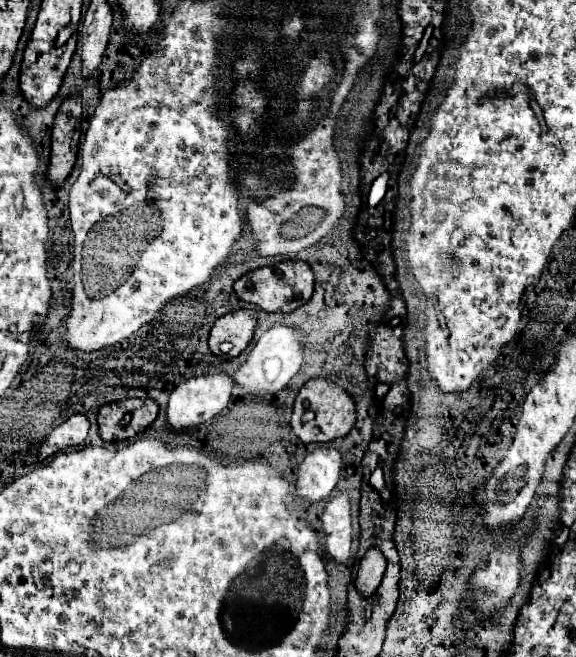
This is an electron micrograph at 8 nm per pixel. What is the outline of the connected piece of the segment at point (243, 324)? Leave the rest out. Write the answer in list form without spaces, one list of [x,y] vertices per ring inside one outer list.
[[[238,310],[232,314],[226,314],[218,318],[210,330],[210,352],[214,356],[220,356],[218,346],[222,342],[232,342],[232,358],[236,358],[252,340],[256,328],[256,312],[254,310]]]

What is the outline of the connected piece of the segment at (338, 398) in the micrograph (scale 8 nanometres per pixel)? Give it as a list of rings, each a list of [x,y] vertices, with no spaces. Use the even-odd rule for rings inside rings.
[[[314,378],[310,382],[306,382],[302,386],[302,390],[298,392],[296,400],[294,400],[294,408],[292,408],[292,420],[290,420],[290,428],[292,432],[304,442],[304,444],[326,444],[332,442],[336,438],[342,438],[350,432],[350,428],[356,422],[356,406],[354,406],[354,398],[350,398],[344,390],[340,390],[340,386],[322,380],[322,378]],[[306,410],[316,412],[316,418],[308,424],[302,424],[302,414]]]

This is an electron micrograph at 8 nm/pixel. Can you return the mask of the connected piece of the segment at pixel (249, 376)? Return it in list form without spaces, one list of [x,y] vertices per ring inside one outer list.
[[[276,324],[268,332],[264,332],[262,338],[256,342],[256,346],[250,350],[248,358],[234,374],[234,384],[238,384],[246,396],[272,398],[288,386],[288,382],[298,374],[300,366],[302,366],[302,344],[298,330],[286,324]]]

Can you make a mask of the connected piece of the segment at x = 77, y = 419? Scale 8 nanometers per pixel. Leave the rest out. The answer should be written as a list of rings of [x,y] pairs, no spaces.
[[[76,414],[72,418],[68,418],[64,424],[60,424],[40,446],[38,450],[38,460],[46,460],[50,458],[52,454],[56,454],[58,450],[66,450],[66,448],[72,448],[72,446],[80,446],[86,436],[88,436],[88,428],[90,428],[90,422],[86,416],[82,414]]]

